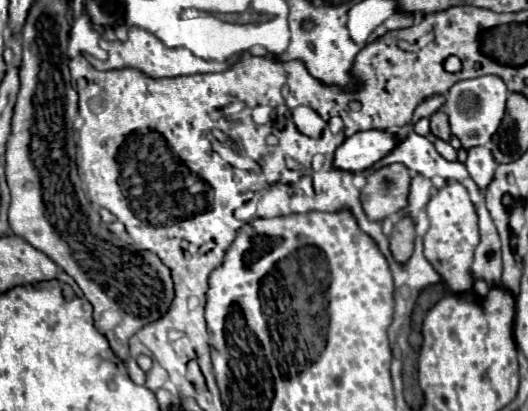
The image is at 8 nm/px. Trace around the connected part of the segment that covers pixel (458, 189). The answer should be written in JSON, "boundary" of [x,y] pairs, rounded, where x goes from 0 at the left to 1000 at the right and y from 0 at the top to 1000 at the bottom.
{"boundary":[[[848,443],[841,457],[822,462],[807,516],[814,535],[814,555],[803,574],[807,633],[822,647],[822,657],[860,710],[871,715],[890,706],[894,701],[890,642],[898,633],[898,608],[909,589],[909,569],[905,569],[905,526],[883,457],[871,443]]]}

